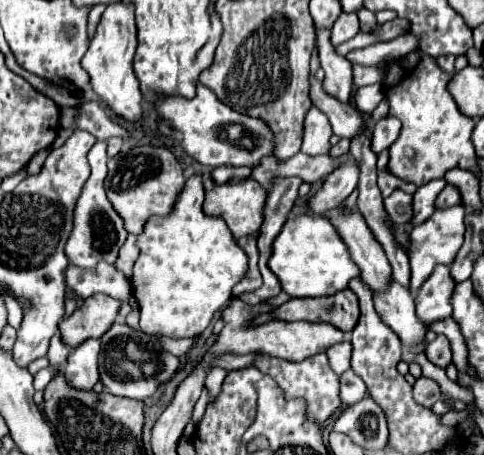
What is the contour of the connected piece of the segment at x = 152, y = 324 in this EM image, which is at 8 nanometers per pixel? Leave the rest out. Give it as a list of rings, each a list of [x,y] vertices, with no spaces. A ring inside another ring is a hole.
[[[190,176],[180,190],[170,214],[152,216],[138,234],[140,256],[132,268],[132,294],[140,306],[140,328],[146,334],[166,338],[192,338],[208,328],[214,314],[232,298],[232,286],[246,274],[246,252],[236,244],[222,218],[202,212],[202,176]]]

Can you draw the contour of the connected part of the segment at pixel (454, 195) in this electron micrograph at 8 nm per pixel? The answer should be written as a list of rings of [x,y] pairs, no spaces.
[[[446,184],[446,188],[438,194],[438,198],[436,198],[436,202],[434,202],[434,206],[436,208],[450,208],[450,206],[458,206],[462,202],[462,198],[460,198],[460,192],[458,192],[458,188],[454,188],[452,184]]]

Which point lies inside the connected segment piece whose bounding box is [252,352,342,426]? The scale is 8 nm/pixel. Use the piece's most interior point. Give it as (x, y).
(312, 380)

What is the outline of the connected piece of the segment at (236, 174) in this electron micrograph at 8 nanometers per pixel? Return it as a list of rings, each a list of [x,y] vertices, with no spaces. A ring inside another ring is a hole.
[[[220,166],[220,168],[214,168],[212,170],[212,180],[216,184],[226,184],[228,180],[234,180],[234,178],[250,178],[252,176],[252,170],[250,168],[234,168],[234,166]]]

